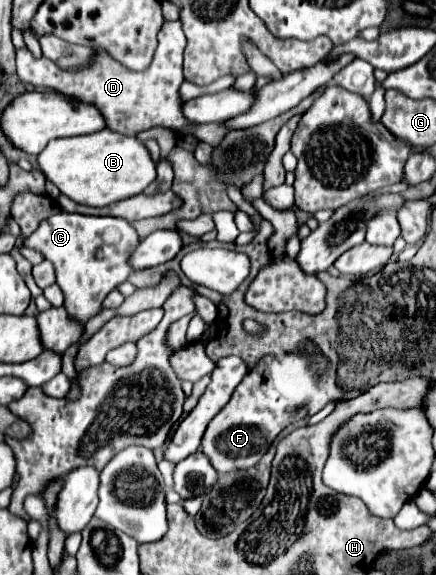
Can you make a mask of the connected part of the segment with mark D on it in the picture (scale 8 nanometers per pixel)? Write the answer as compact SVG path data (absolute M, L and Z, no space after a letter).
M178 19L178 21L166 21L164 27L160 29L158 49L146 71L126 69L104 49L94 49L90 63L78 65L74 69L60 69L54 61L46 57L34 59L28 49L18 49L16 73L22 83L54 89L68 97L94 103L106 117L108 129L116 133L136 135L138 131L150 127L166 127L172 131L180 131L184 127L192 127L192 123L182 113L182 103L184 103L180 97L180 85L184 83L182 53L184 53L184 31L182 31L182 21Z

